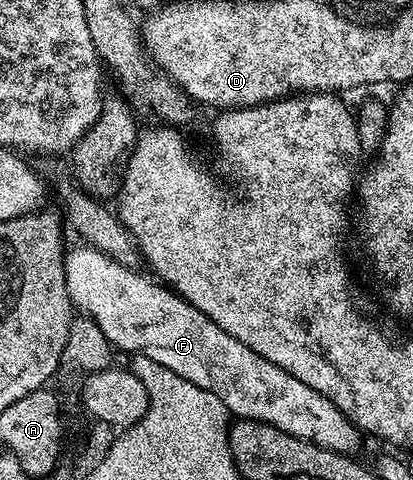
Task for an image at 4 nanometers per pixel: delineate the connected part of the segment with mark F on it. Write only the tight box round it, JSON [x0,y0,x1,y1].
[63,243,361,454]

